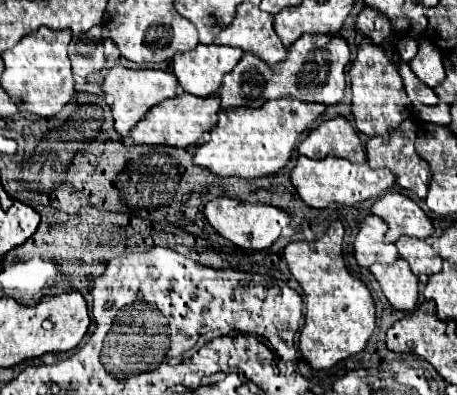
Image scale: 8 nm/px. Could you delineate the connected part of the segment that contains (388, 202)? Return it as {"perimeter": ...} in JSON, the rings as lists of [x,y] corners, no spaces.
{"perimeter":[[[389,191],[377,199],[371,213],[381,217],[389,227],[385,233],[385,243],[395,243],[401,235],[425,239],[433,233],[431,219],[423,213],[423,209],[397,191]]]}

